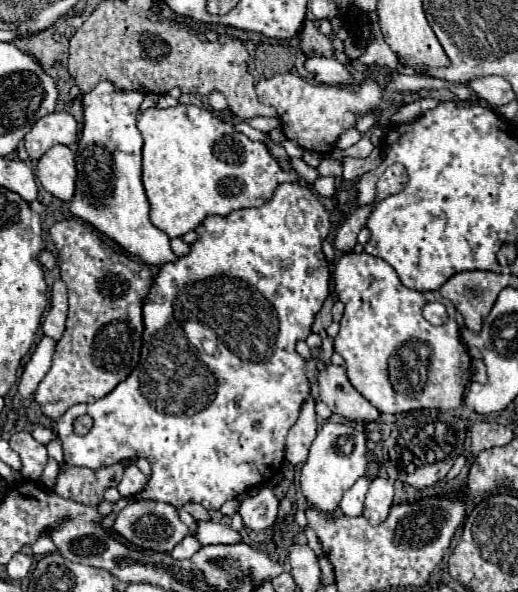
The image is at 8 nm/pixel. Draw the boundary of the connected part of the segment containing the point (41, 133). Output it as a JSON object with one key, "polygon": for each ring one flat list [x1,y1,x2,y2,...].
{"polygon":[[55,111,41,117,25,135,25,149,33,161,39,161,51,147,73,141,77,141,77,121,67,111]]}

